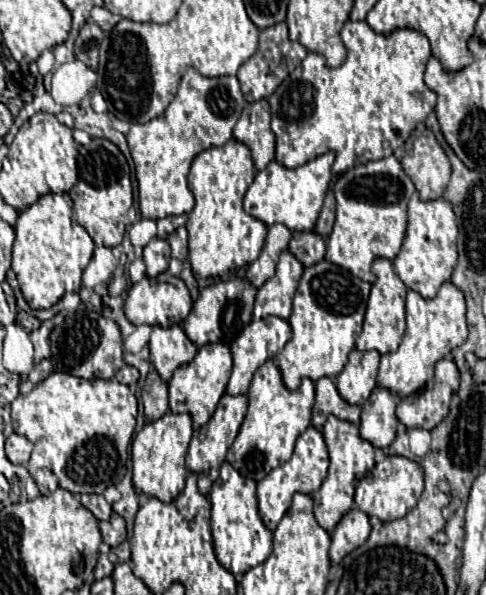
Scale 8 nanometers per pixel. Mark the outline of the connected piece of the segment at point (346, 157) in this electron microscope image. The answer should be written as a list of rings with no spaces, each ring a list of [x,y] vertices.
[[[349,20],[341,30],[341,38],[347,46],[347,60],[339,68],[329,68],[321,54],[309,52],[307,58],[269,96],[271,130],[277,136],[275,160],[281,160],[287,168],[297,168],[329,150],[337,154],[333,174],[341,174],[357,162],[391,156],[409,138],[417,122],[423,122],[435,108],[437,94],[423,82],[431,46],[421,32],[411,28],[395,28],[389,34],[379,34],[367,22]]]

